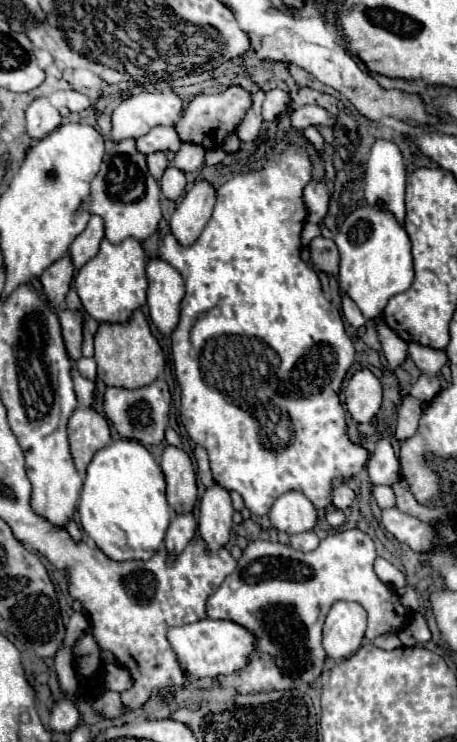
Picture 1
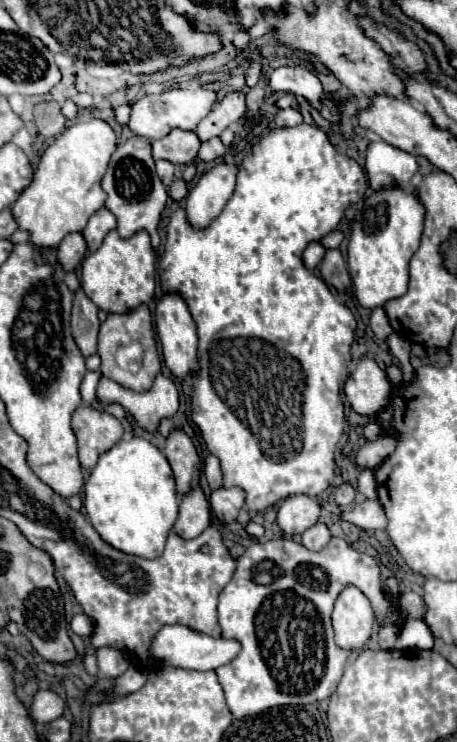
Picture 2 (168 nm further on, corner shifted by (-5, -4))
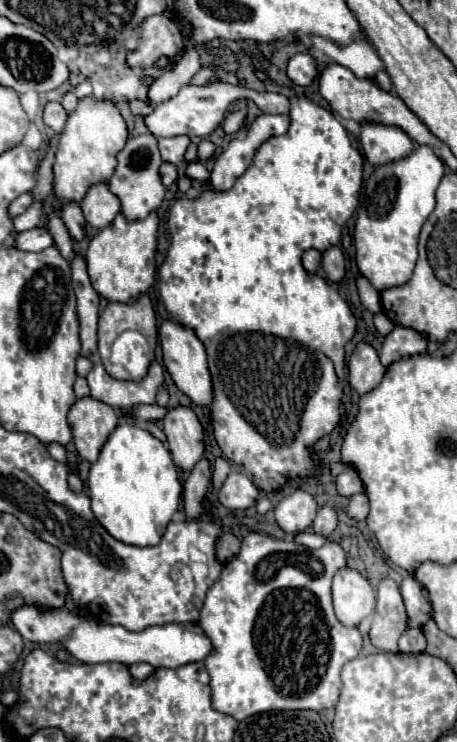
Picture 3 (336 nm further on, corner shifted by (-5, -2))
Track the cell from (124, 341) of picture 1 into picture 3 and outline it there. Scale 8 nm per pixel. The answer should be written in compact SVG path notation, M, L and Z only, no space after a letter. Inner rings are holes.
M140 295L140 303L108 303L108 307L100 313L98 321L98 351L104 369L114 379L130 379L130 373L124 367L110 363L110 349L116 337L132 327L138 327L146 339L156 341L156 313L148 299L148 295Z

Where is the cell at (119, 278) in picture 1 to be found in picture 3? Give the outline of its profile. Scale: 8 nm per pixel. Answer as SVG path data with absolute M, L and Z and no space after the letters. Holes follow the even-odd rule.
M122 213L116 215L112 225L104 227L88 245L86 251L86 263L88 263L88 275L98 295L102 295L108 301L120 301L130 303L136 301L140 295L144 295L156 275L156 231L158 231L158 217L156 213L150 213L142 221L126 221Z

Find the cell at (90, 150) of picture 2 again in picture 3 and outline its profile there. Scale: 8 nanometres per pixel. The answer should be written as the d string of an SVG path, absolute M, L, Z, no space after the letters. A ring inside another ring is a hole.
M86 97L80 101L78 109L68 115L66 127L62 131L56 163L54 163L54 195L66 205L66 201L82 203L86 197L86 189L94 185L94 181L106 181L114 175L116 153L124 147L128 139L126 123L110 101L96 101L94 97Z

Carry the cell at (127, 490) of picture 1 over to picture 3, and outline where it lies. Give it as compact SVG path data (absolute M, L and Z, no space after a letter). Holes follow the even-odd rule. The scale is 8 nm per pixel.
M124 423L104 443L98 461L90 467L88 489L98 523L118 541L150 547L162 541L162 533L180 505L182 485L170 451L136 423Z

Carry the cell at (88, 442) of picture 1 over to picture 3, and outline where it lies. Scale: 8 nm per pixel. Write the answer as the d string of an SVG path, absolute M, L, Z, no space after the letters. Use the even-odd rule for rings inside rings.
M84 397L72 405L68 413L68 423L74 435L78 455L94 463L98 459L102 445L116 429L118 415L110 405L96 401L92 397Z

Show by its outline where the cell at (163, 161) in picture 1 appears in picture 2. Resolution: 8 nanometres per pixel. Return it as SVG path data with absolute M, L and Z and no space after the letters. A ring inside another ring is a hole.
M156 161L156 171L158 171L158 175L166 187L176 179L176 169L170 161Z

